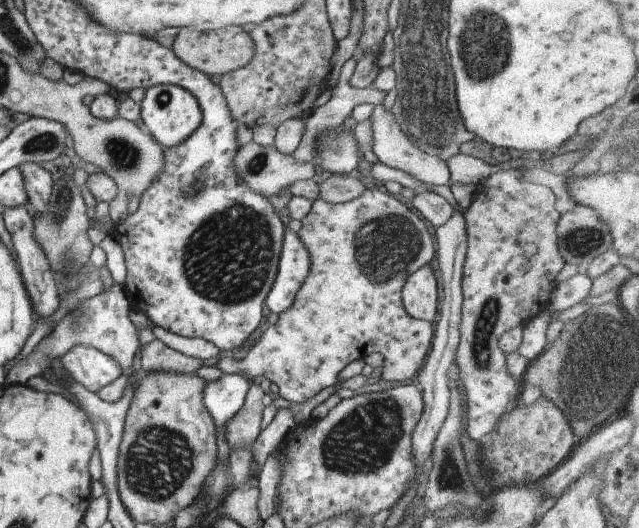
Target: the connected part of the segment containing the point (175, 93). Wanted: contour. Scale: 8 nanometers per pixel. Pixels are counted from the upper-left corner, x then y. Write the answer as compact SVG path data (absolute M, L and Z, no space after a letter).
M158 84L147 88L138 104L139 124L163 149L182 143L201 122L201 109L197 99L184 88L172 84Z

